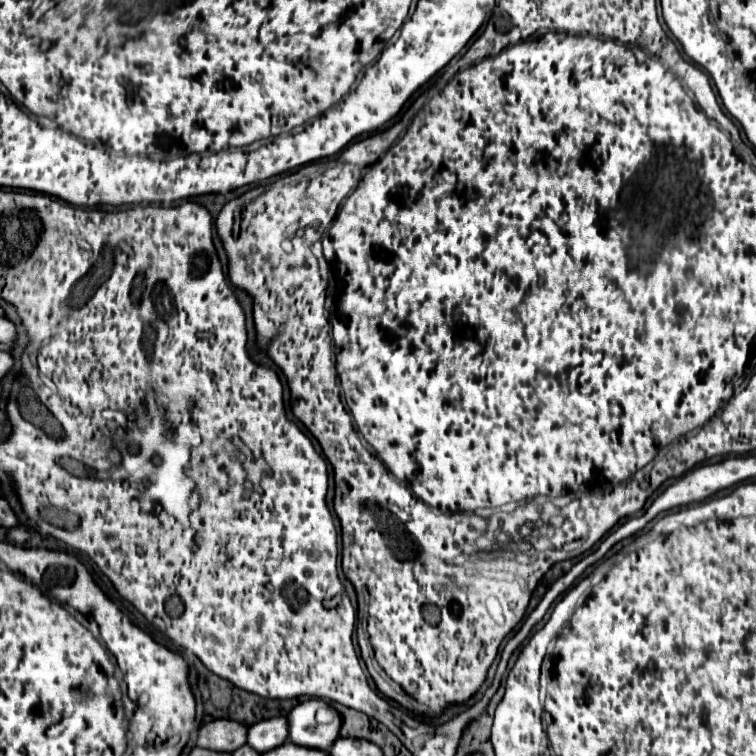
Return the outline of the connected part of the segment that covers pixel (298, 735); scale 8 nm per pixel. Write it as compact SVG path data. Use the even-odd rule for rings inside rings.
M306 700L288 714L290 740L296 742L298 746L318 748L318 750L328 752L328 748L332 748L332 744L340 736L342 720L340 716L336 716L334 722L330 724L318 724L314 718L318 708L320 708L320 700Z

